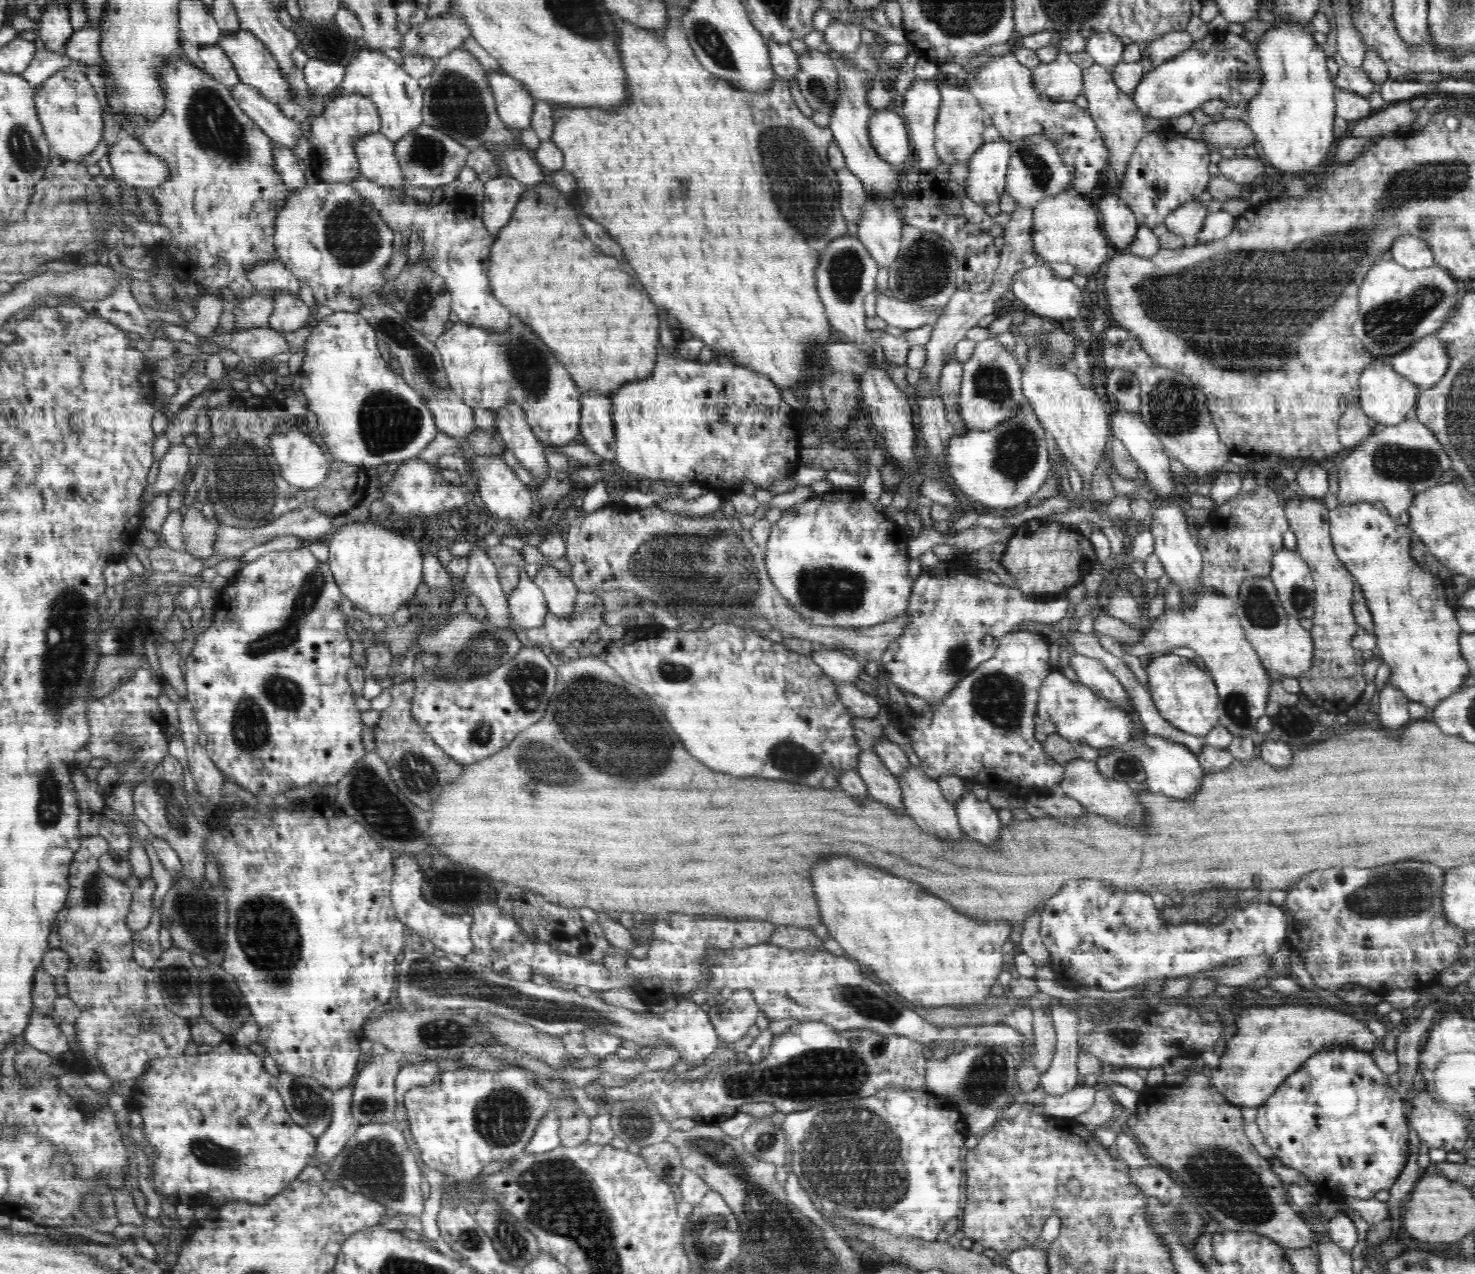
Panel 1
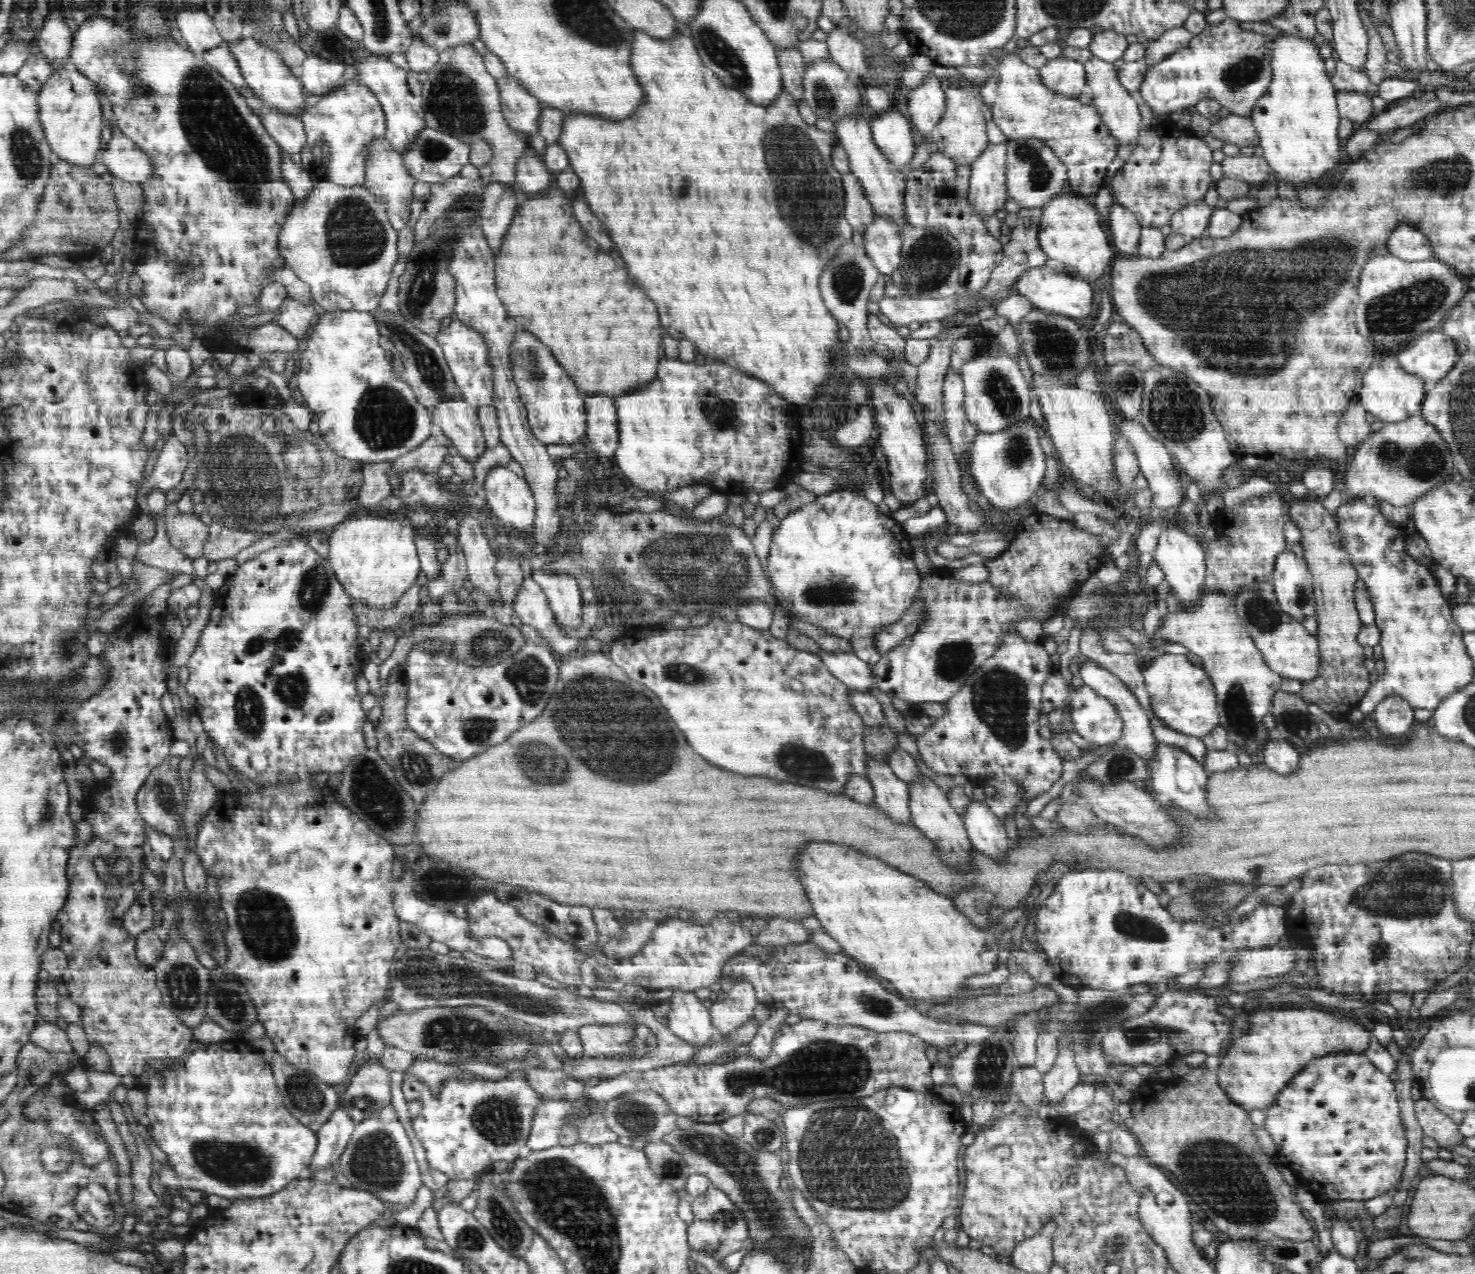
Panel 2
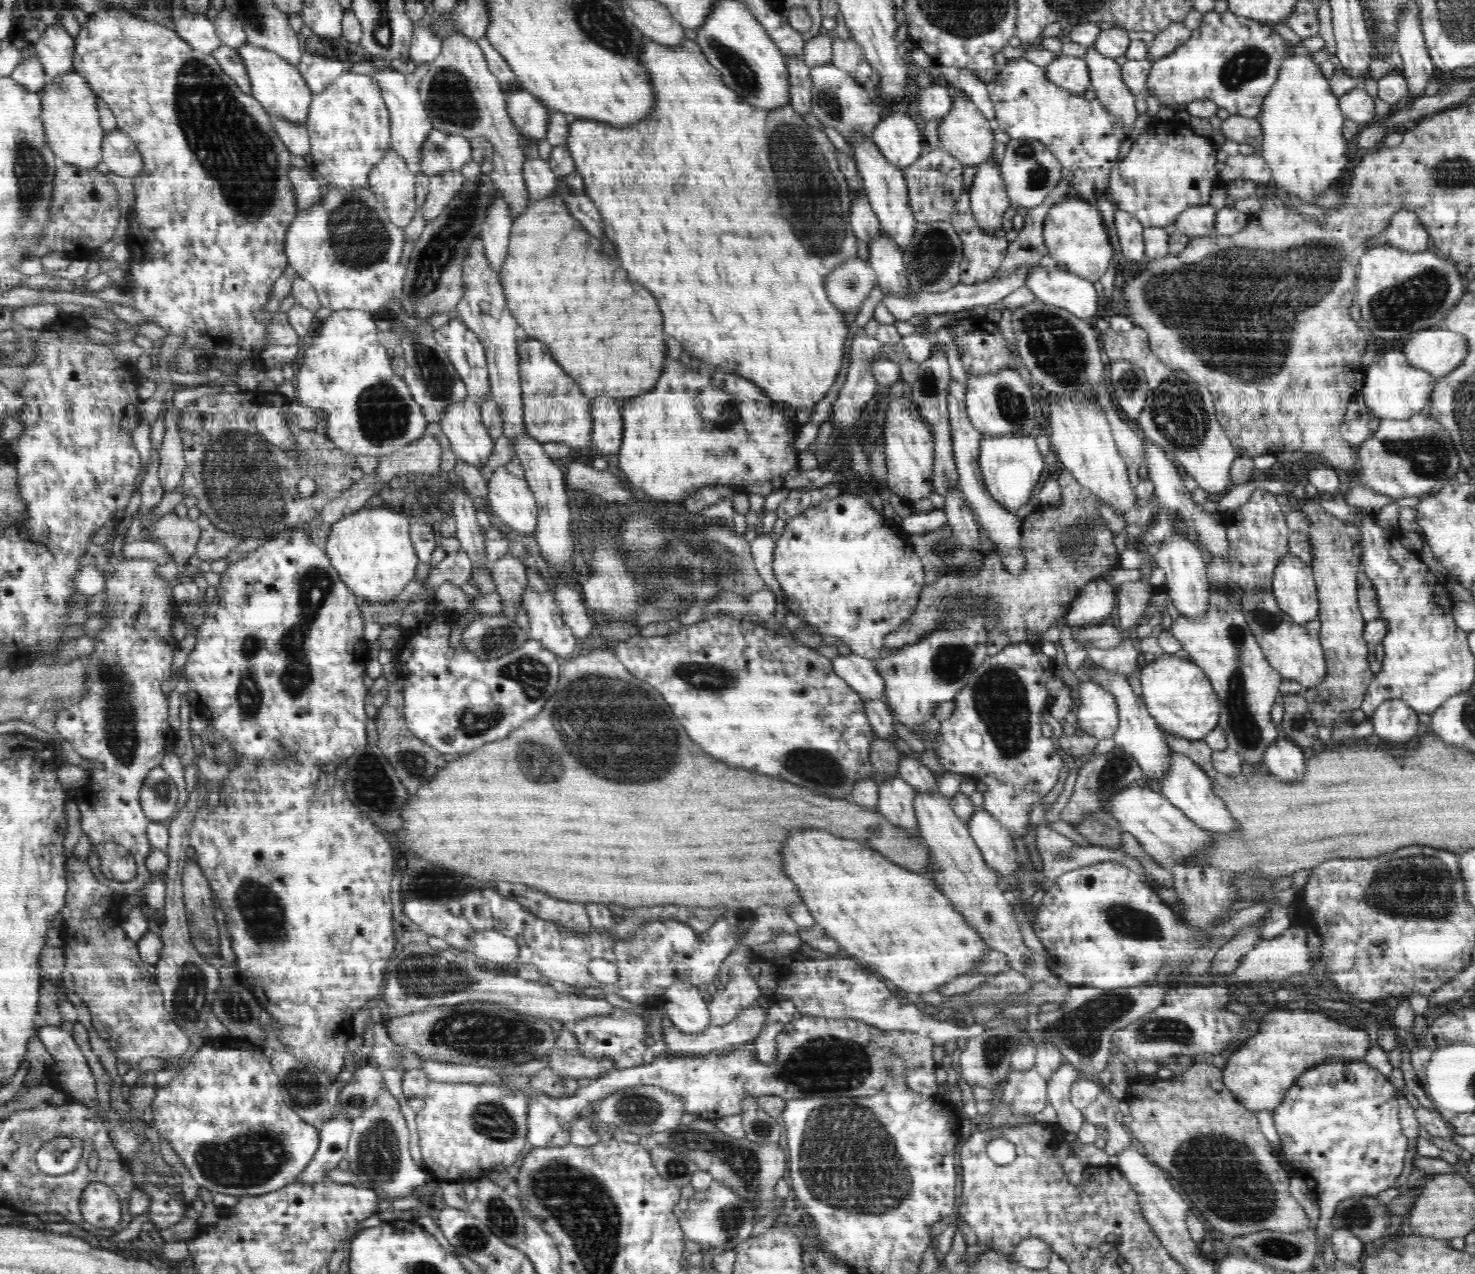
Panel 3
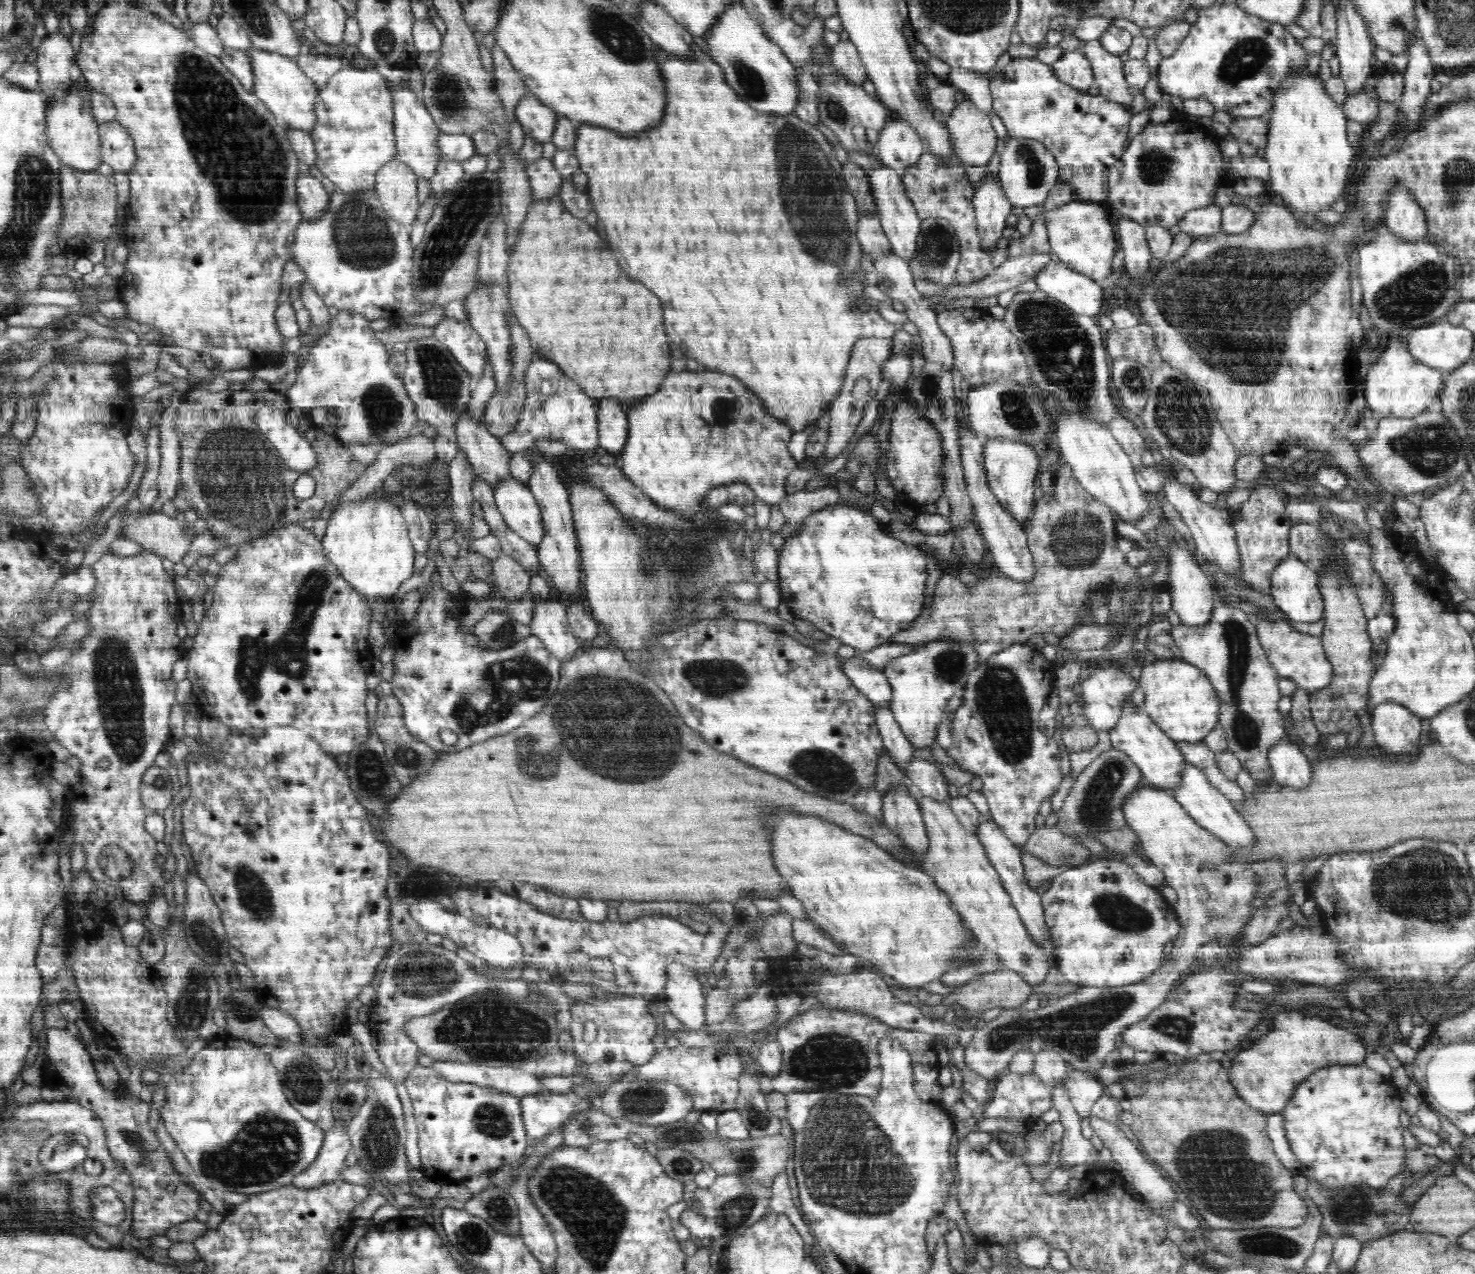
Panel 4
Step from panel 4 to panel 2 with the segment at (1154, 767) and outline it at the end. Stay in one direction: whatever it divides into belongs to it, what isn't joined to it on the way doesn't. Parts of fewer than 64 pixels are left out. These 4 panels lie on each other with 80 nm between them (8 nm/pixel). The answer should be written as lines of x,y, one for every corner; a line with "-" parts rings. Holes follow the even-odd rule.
1092,660
1082,661
1079,668
1080,677
1084,681
1084,685
1096,693
1099,697
1103,697
1106,701
1110,702
1123,720
1124,728
1122,728
1122,736
1116,746
1127,748
1133,754
1136,754
1144,763
1148,764
1154,756
1154,752
1158,750
1156,737
1150,728
1150,718
1147,717
1145,710
1139,705
1138,699
1134,693
1128,689
1126,684
1122,683
1118,677
1114,676
1110,671
1102,668

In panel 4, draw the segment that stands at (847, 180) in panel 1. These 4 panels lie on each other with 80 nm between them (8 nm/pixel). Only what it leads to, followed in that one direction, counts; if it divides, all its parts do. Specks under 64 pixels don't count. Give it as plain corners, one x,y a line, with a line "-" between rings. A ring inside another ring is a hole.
859,216
855,233
863,253
871,256
872,260
892,252
890,241
881,227
878,216

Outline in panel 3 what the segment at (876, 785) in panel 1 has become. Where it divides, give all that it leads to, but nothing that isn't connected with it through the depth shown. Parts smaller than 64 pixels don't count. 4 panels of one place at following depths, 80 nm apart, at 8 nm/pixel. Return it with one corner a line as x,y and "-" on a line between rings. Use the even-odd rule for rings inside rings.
890,777
879,784
876,810
890,824
906,829
912,837
920,837
914,812
914,799
918,791
902,777

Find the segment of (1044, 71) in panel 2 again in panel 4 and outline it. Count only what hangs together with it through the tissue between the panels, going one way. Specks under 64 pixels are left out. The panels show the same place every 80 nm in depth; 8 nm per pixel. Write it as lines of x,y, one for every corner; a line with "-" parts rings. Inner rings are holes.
1079,50
1065,52
1051,67
1057,80
1081,92
1094,84
1091,62

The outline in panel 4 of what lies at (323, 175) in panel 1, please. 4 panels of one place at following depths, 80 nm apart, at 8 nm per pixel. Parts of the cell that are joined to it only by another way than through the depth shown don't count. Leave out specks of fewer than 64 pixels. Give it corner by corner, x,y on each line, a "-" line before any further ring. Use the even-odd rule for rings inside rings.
345,64
319,91
311,138
316,148
316,167
334,183
336,191
374,190
378,170
397,156
390,87
380,73

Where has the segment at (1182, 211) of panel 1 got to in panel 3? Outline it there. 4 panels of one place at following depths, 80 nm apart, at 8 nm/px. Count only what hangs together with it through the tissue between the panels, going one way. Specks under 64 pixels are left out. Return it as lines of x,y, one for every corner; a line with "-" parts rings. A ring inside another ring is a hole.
1210,204
1194,206
1184,210
1173,224
1176,232
1192,238
1209,236
1216,223
1216,214
1218,211

